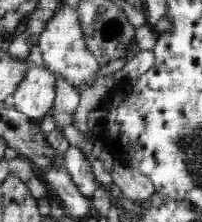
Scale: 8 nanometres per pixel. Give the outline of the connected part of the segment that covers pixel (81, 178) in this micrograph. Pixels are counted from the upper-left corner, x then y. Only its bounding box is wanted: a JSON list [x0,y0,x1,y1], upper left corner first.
[65,146,98,199]

